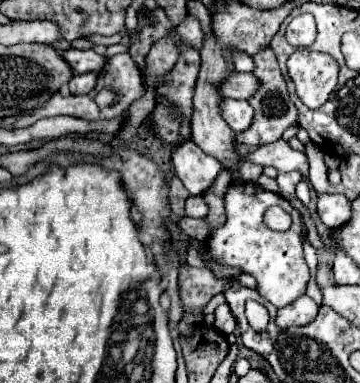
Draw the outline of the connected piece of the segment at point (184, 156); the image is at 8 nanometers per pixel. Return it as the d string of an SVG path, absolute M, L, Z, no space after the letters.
M192 139L172 147L170 161L174 165L174 173L190 191L190 195L204 193L222 169L220 161L204 153Z

